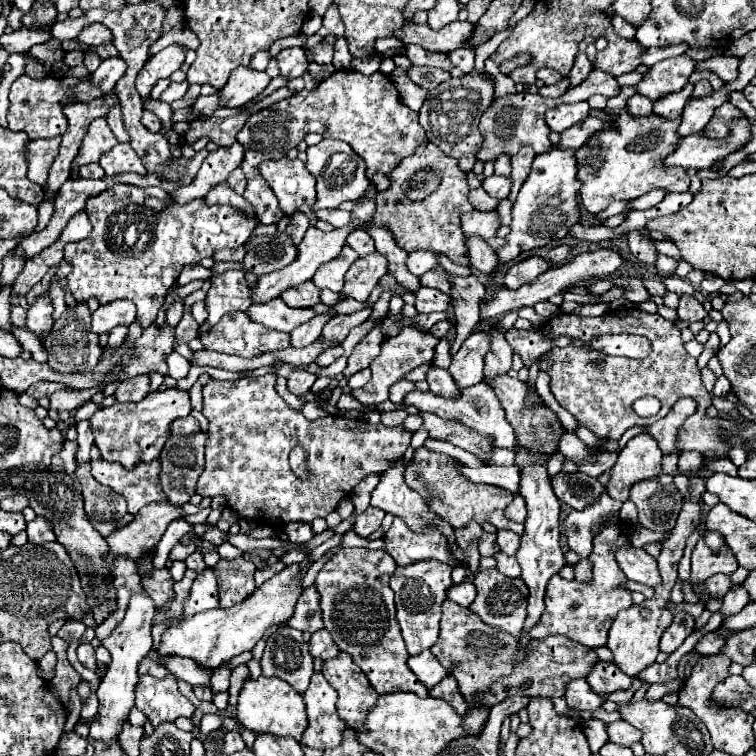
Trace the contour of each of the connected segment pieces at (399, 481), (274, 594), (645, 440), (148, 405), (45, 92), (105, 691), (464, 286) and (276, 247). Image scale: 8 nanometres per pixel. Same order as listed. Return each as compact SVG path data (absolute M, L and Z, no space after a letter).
M400 460L388 472L384 472L384 476L380 476L380 484L374 488L370 504L380 508L380 510L384 510L384 512L388 512L388 514L404 518L404 522L412 530L416 530L416 532L420 532L426 524L436 524L440 530L444 530L444 536L448 536L448 542L450 542L450 538L454 538L454 528L450 524L444 524L434 512L428 512L428 506L424 504L424 498L418 492L414 492L412 488L406 486L406 482L404 482L404 468L402 468Z
M290 564L282 572L266 580L262 586L258 586L242 602L236 602L230 608L206 610L184 620L184 624L170 626L162 634L162 644L158 648L158 654L160 656L168 656L168 654L188 656L206 668L218 668L220 664L228 662L232 656L250 652L256 646L256 642L264 638L268 628L280 626L286 620L290 620L300 594L302 594L300 564Z
M648 432L634 436L618 452L618 460L608 482L608 494L620 502L628 500L628 490L632 484L656 478L662 472L660 462L662 450L658 448L658 442Z
M168 388L164 392L150 392L140 402L116 402L114 406L102 408L90 418L90 424L102 458L132 468L132 464L138 464L140 460L154 460L160 456L168 438L168 424L176 418L188 416L190 412L190 394L186 390Z
M22 74L10 86L10 110L8 110L8 122L10 124L8 126L16 132L24 130L30 140L52 138L52 136L64 134L68 128L68 120L66 120L62 108L66 104L70 104L68 98L72 98L72 92L74 92L74 88L64 86L60 76L46 74L46 78L36 80L36 78Z
M132 596L126 616L124 620L114 628L114 632L102 640L102 646L106 646L112 654L112 662L108 666L108 674L104 674L96 696L100 700L100 708L98 708L98 718L94 718L94 722L90 724L90 736L94 740L106 742L110 744L112 740L118 738L124 722L128 720L128 714L134 706L134 686L138 682L138 664L140 660L150 652L152 648L152 616L154 616L154 602L150 596Z
M450 276L450 280L452 280L452 298L456 314L456 338L450 348L454 356L480 320L480 302L484 298L484 284L476 276L468 278Z
M284 232L250 238L244 248L246 248L244 270L254 272L256 276L288 266L298 254L296 246L286 238Z

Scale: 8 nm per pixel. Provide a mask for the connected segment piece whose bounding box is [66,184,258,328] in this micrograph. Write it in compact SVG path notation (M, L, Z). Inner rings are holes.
M114 184L112 188L90 196L86 212L94 226L90 236L66 246L66 260L72 264L68 288L80 302L96 298L100 304L114 300L130 300L138 308L138 324L148 328L154 320L166 292L176 284L186 264L198 264L206 256L222 248L242 246L258 220L246 218L230 206L206 206L204 200L192 204L176 204L168 192L160 188L138 188L132 184ZM140 220L154 220L154 230L136 232L136 242L126 240L126 230Z

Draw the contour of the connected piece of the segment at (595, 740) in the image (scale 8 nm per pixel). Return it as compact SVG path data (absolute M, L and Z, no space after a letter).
M588 720L584 724L584 734L588 736L588 742L592 744L592 752L596 754L604 742L608 742L606 734L606 724L602 720Z

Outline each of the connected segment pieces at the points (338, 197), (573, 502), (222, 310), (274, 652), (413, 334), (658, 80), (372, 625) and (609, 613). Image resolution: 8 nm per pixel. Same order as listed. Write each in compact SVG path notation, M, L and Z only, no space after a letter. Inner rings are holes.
M322 140L316 146L308 146L308 160L306 168L316 176L318 184L318 200L312 206L312 210L320 208L338 208L344 200L356 200L364 194L364 190L370 186L370 180L366 178L366 164L356 156L356 152L350 148L350 144L342 140Z
M584 472L556 474L552 478L552 488L556 496L574 510L586 508L604 492L604 486L598 482L598 478L590 478Z
M228 270L224 274L212 276L212 286L206 294L206 310L208 324L214 326L222 316L234 310L246 310L252 302L248 302L248 284L244 280L242 270Z
M282 626L268 636L260 664L264 676L278 676L302 694L314 672L312 660L314 658L308 652L308 642L304 642L302 632Z
M414 326L402 328L398 332L398 336L390 336L390 338L386 338L382 342L380 354L370 362L370 370L372 370L370 382L364 388L360 388L360 390L352 390L352 396L356 400L360 400L362 404L382 404L382 402L386 402L388 400L388 390L390 390L392 384L402 380L412 368L432 362L436 344L438 344L438 338L434 338L430 332L418 330Z
M676 56L654 64L636 84L638 94L656 102L668 94L680 92L688 84L688 78L692 74L692 64L694 60L686 56Z
M342 548L318 572L316 588L322 596L324 628L332 634L340 650L352 654L354 662L368 676L378 694L414 692L420 698L428 696L428 688L420 684L416 674L408 668L408 650L400 636L396 622L394 592L388 586L396 562L386 550L368 548Z
M608 524L594 536L594 548L592 554L588 556L592 562L592 580L578 582L578 580L564 580L560 576L552 576L546 586L546 598L544 598L546 610L540 624L532 628L532 638L544 640L554 634L564 634L570 640L576 640L590 648L606 646L608 630L616 618L616 612L632 604L632 592L624 588L626 576L616 566L616 552L628 544L630 544L628 526Z

